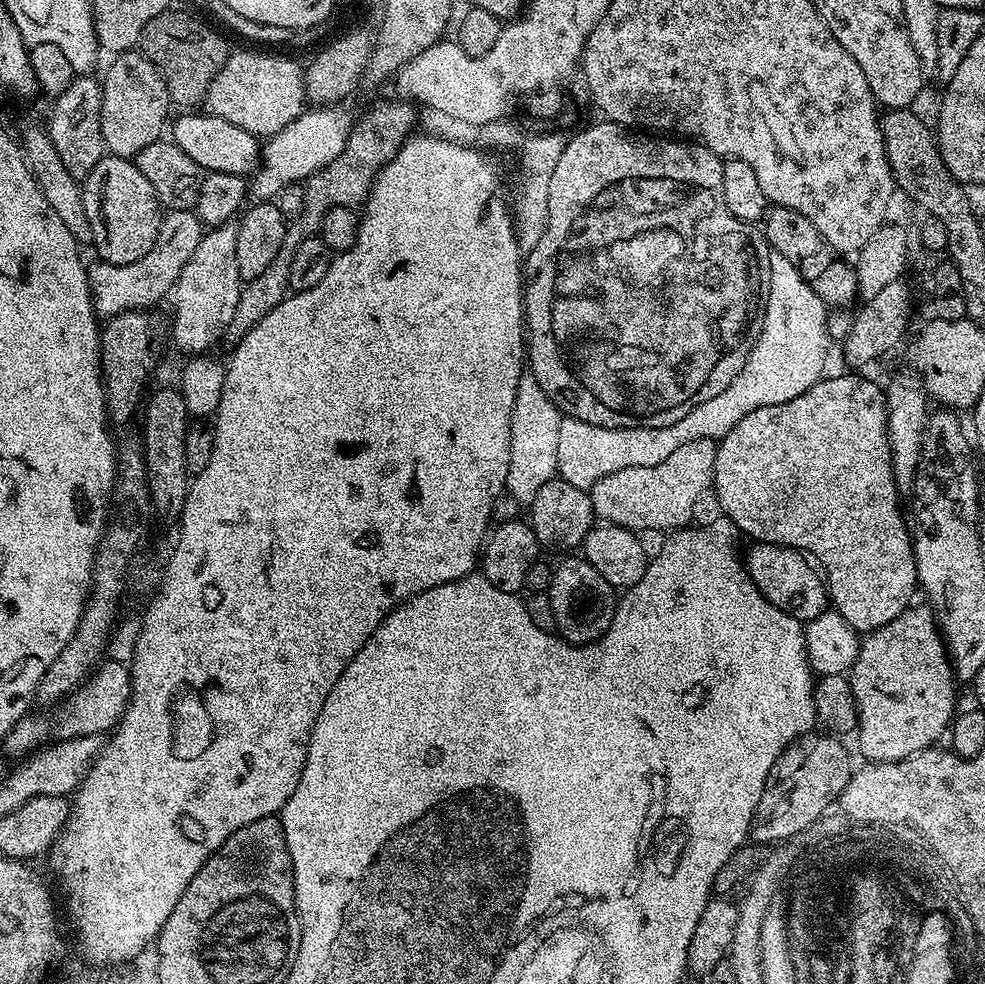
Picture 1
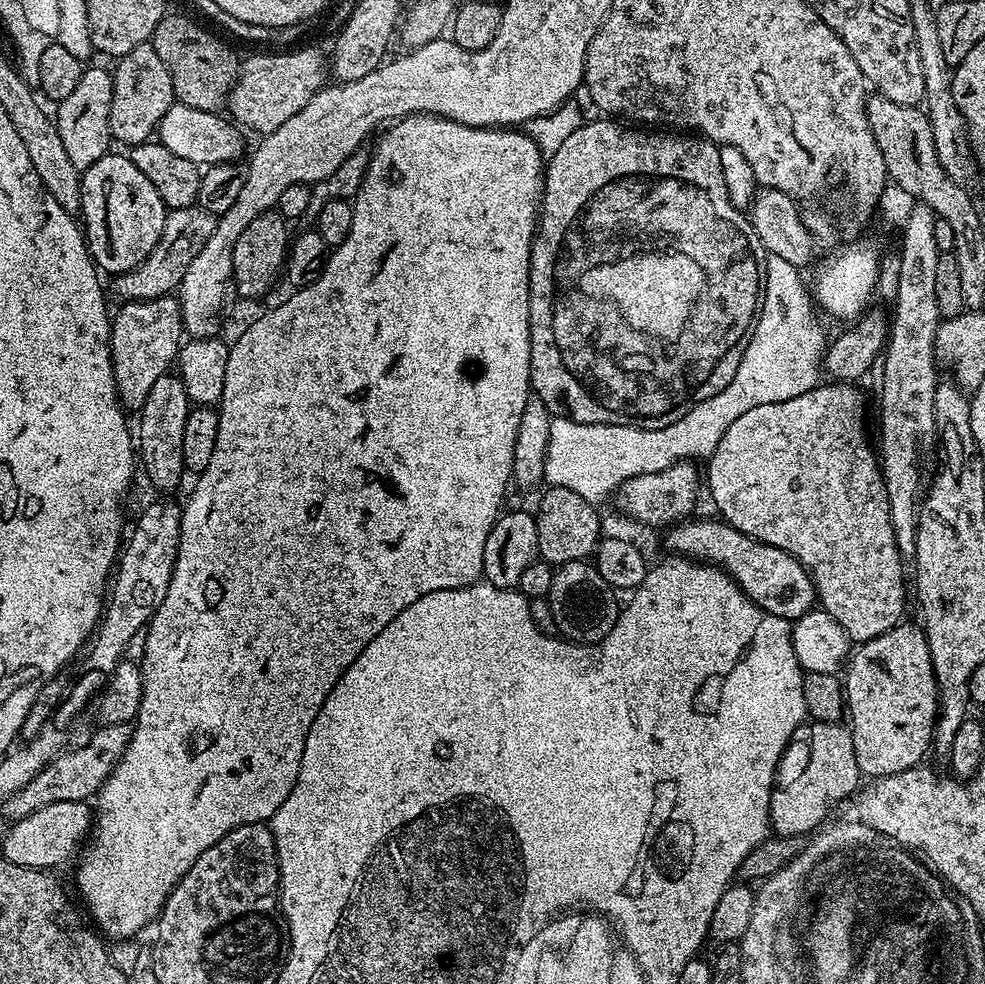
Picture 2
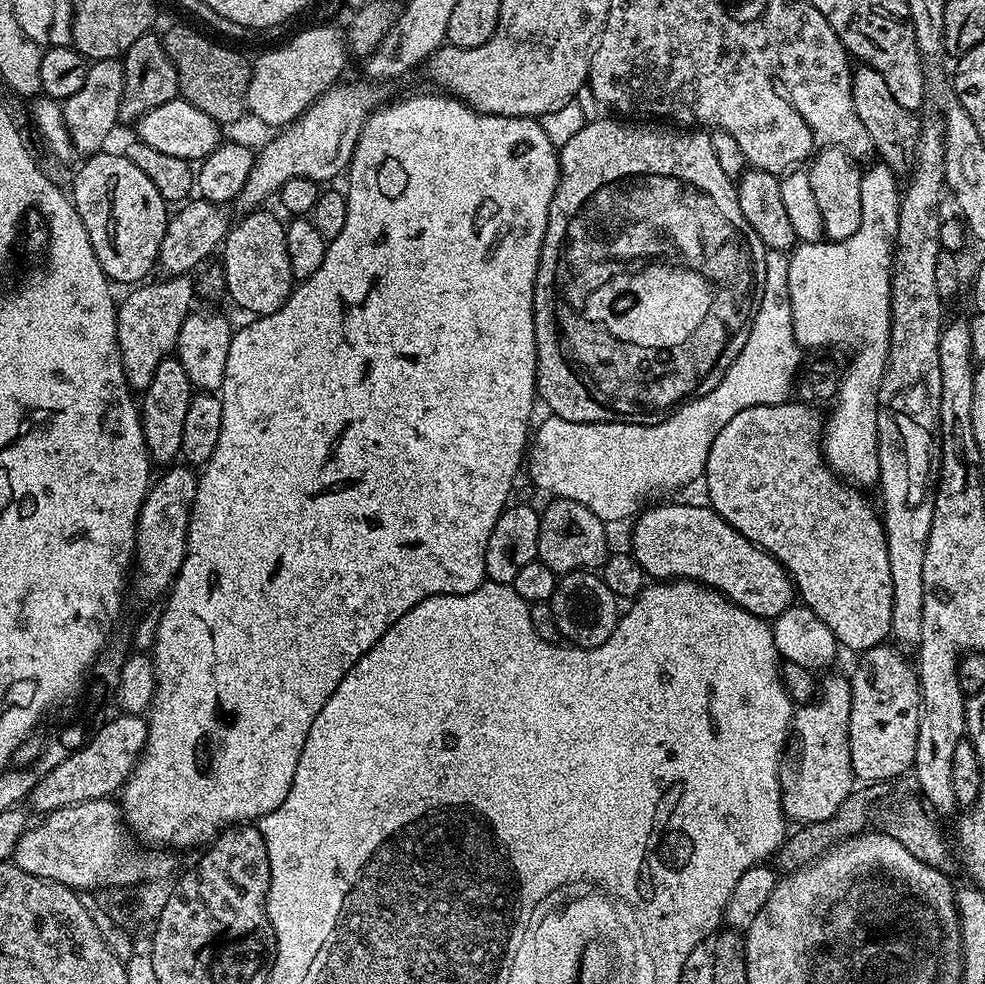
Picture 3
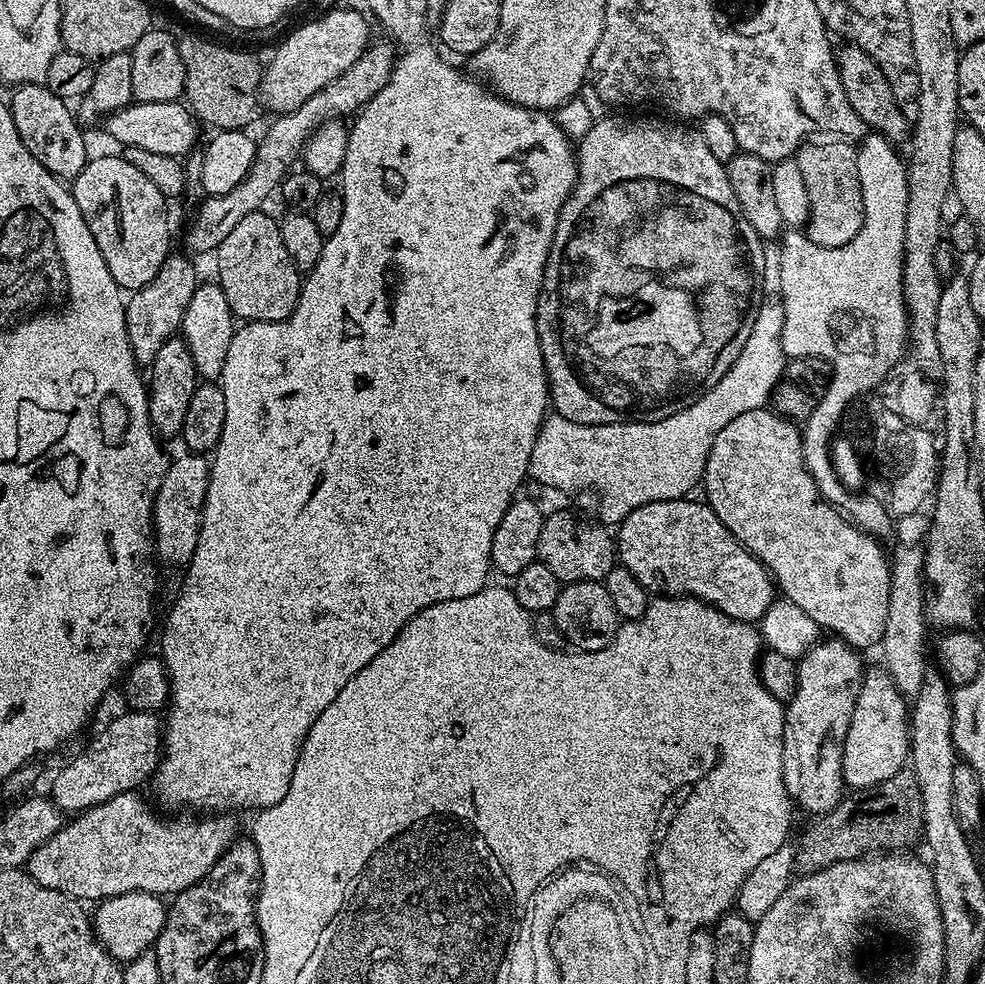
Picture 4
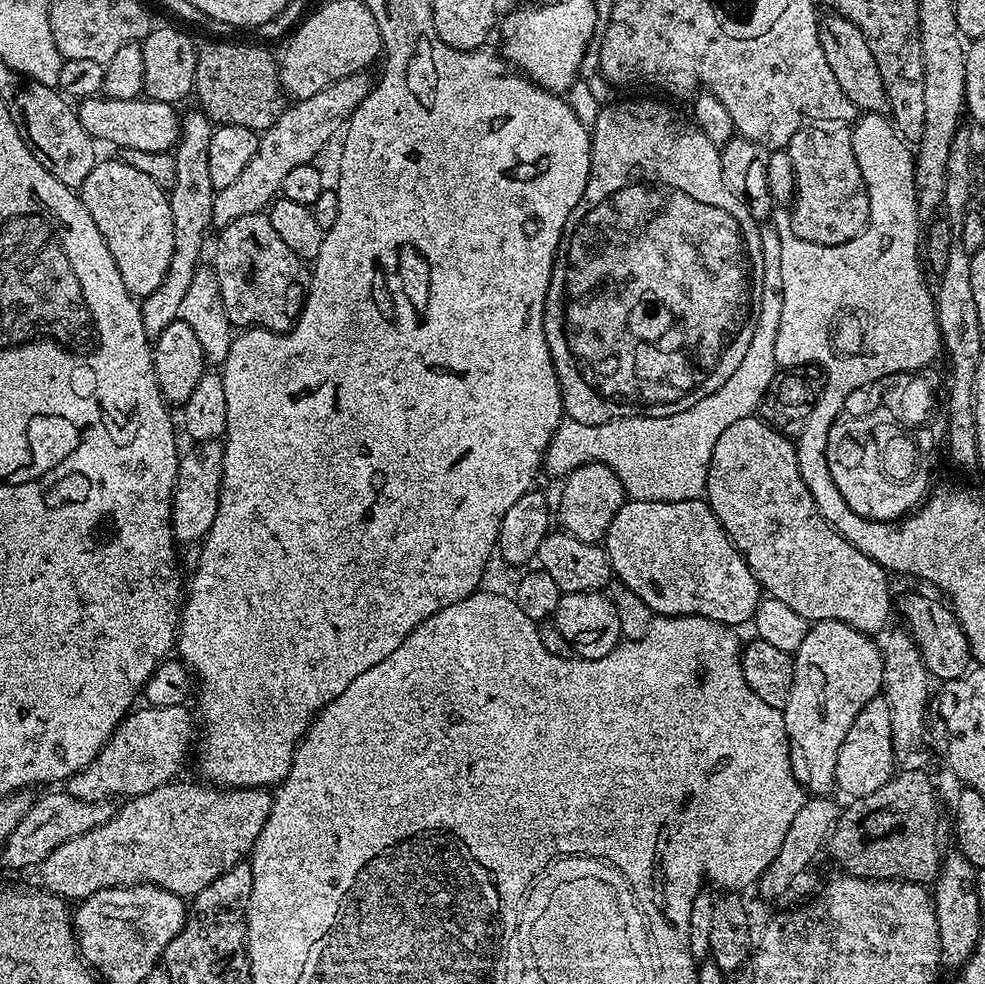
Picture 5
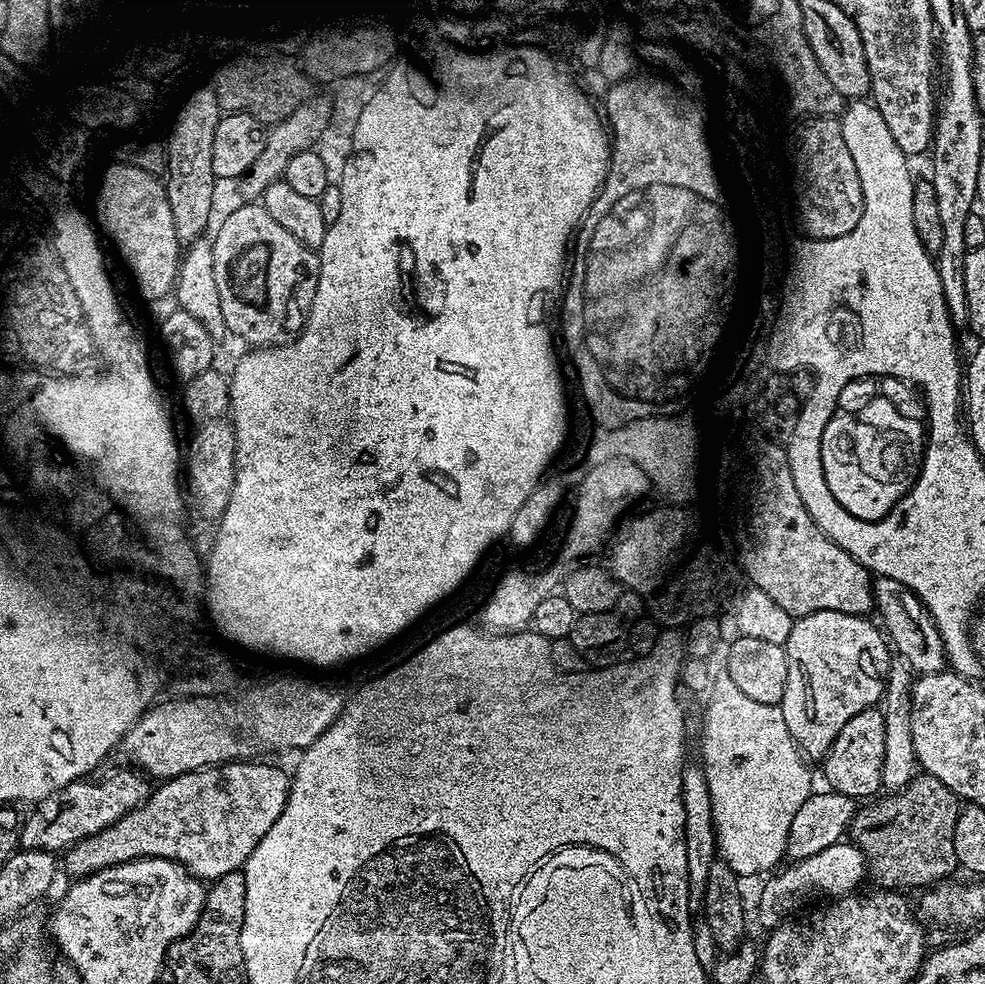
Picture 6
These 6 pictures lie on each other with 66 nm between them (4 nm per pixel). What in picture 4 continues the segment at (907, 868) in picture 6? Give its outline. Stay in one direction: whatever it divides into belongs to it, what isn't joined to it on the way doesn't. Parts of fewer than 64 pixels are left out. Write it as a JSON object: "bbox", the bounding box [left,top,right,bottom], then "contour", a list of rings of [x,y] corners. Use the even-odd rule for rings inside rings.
{"bbox":[795,770,924,876],"contour":[[[905,770],[873,788],[845,795],[840,805],[817,820],[820,821],[805,832],[800,844],[795,845],[796,872],[806,876],[843,860],[911,849],[911,844],[921,843],[924,830],[924,804],[920,800],[916,775]]]}

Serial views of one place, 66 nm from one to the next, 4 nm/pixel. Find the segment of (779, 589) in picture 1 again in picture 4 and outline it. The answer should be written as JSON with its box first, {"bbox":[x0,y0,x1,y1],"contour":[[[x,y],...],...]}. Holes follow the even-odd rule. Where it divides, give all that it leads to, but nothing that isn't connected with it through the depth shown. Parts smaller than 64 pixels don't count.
{"bbox":[614,499,778,622],"contour":[[[692,499],[650,502],[631,512],[614,532],[619,563],[630,570],[630,574],[634,574],[634,578],[638,578],[640,585],[650,594],[694,596],[697,600],[713,604],[730,618],[759,622],[778,596],[772,575],[761,560],[745,550],[734,538],[734,534],[726,530],[718,514],[714,514],[707,503]]]}

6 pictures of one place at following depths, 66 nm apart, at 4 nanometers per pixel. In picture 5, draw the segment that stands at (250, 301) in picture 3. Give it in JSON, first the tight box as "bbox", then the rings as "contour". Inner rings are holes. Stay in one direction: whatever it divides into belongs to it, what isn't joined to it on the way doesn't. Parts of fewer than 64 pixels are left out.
{"bbox":[214,212,312,332],"contour":[[[255,212],[254,214],[246,214],[242,218],[230,221],[226,227],[219,229],[220,241],[216,244],[216,261],[214,267],[216,277],[218,278],[218,286],[222,286],[222,306],[226,306],[226,314],[230,318],[230,322],[240,330],[250,328],[265,328],[271,332],[288,332],[296,324],[296,319],[300,317],[300,311],[304,309],[304,300],[308,296],[308,283],[312,280],[312,272],[309,265],[302,259],[298,258],[298,254],[294,254],[294,250],[290,250],[290,246],[286,246],[286,242],[282,242],[282,238],[274,230],[274,226],[270,226],[270,218],[264,212]]]}

